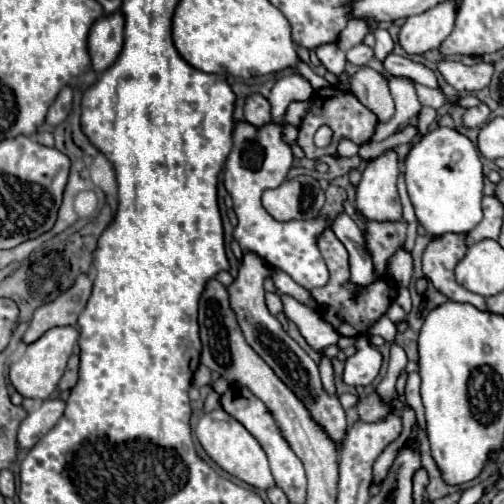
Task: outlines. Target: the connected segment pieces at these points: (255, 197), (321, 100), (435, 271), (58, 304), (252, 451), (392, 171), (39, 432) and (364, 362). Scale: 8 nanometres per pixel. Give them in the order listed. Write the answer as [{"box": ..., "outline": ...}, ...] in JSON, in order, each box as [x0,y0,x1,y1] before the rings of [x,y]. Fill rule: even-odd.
[{"box":[224,122,328,290],"outline":[[[240,122],[234,130],[234,148],[224,166],[224,186],[234,200],[234,212],[238,216],[234,240],[242,252],[258,254],[270,268],[278,268],[302,288],[314,290],[328,282],[328,268],[318,250],[318,238],[328,228],[328,218],[278,222],[260,204],[264,190],[280,186],[286,180],[292,160],[292,148],[282,140],[282,126],[270,122],[264,128],[254,128],[248,122]]]},{"box":[296,86,378,160],"outline":[[[326,86],[326,88],[316,90],[316,92],[312,94],[310,102],[312,102],[312,108],[310,108],[310,112],[306,114],[306,118],[302,120],[302,126],[298,128],[298,140],[296,140],[296,144],[302,148],[302,152],[304,152],[306,158],[318,160],[318,158],[324,156],[324,154],[336,158],[338,142],[340,142],[342,138],[348,138],[348,140],[352,140],[352,142],[356,142],[356,144],[366,144],[366,142],[372,138],[374,128],[376,128],[376,124],[378,124],[378,118],[374,116],[374,112],[370,112],[370,108],[366,108],[364,104],[360,104],[360,100],[356,100],[354,94],[350,94],[350,92],[346,92],[346,90],[340,90],[340,88],[336,88],[336,86]],[[322,124],[326,124],[326,126],[330,126],[330,128],[334,130],[334,140],[332,140],[332,144],[330,144],[328,148],[316,148],[314,142],[312,142],[314,132],[316,132]]]},{"box":[422,234,486,310],"outline":[[[446,234],[442,238],[434,238],[422,258],[424,276],[434,284],[436,290],[446,294],[450,300],[472,304],[478,310],[486,310],[486,300],[480,294],[468,292],[454,280],[454,266],[466,254],[462,234]]]},{"box":[22,276,92,344],"outline":[[[78,276],[70,292],[62,292],[58,300],[52,300],[50,304],[42,304],[42,308],[34,312],[32,322],[22,340],[30,344],[54,326],[76,326],[80,312],[84,310],[90,298],[90,292],[92,292],[92,280],[88,276]]]},{"box":[196,408,274,490],"outline":[[[222,408],[206,412],[198,426],[196,426],[196,438],[202,444],[202,448],[206,450],[206,454],[228,474],[244,480],[246,484],[254,486],[254,488],[262,488],[268,490],[274,486],[274,478],[270,474],[268,468],[268,460],[266,454],[262,450],[262,446],[258,444],[258,440],[236,420],[232,418],[228,412],[224,412]]]},{"box":[356,150,402,222],"outline":[[[388,150],[368,162],[362,180],[356,186],[356,210],[366,220],[398,222],[402,218],[402,204],[396,190],[398,156]]]},{"box":[18,396,66,450],"outline":[[[52,396],[44,400],[40,408],[28,412],[28,416],[18,426],[18,448],[30,450],[42,436],[46,436],[56,426],[60,416],[64,414],[64,408],[66,404],[60,398]]]},{"box":[342,336,382,386],"outline":[[[358,336],[358,342],[354,346],[358,352],[346,358],[342,380],[350,386],[368,386],[380,372],[382,354],[374,350],[364,336]]]}]

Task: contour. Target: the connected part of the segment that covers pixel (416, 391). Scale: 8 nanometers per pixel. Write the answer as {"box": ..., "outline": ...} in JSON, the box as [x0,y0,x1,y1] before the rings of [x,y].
{"box":[406,372,426,428],"outline":[[[410,372],[410,374],[408,374],[408,382],[406,382],[406,400],[408,400],[408,404],[416,410],[418,426],[420,426],[420,428],[426,428],[424,406],[422,406],[422,400],[420,400],[420,376],[418,376],[418,372]]]}

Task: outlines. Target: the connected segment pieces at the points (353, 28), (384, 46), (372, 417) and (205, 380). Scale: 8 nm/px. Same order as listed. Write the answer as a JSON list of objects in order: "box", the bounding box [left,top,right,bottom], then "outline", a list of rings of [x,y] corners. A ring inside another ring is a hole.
[{"box":[338,20,370,52],"outline":[[[350,20],[348,24],[346,24],[346,28],[340,32],[340,38],[338,38],[338,46],[346,52],[346,50],[350,50],[352,46],[356,46],[358,42],[362,42],[364,40],[364,36],[370,32],[370,28],[368,28],[368,22],[366,20]]]},{"box":[374,30,396,62],"outline":[[[374,30],[374,36],[376,36],[376,58],[382,62],[394,50],[396,42],[390,38],[388,30]]]},{"box":[358,392,394,422],"outline":[[[378,392],[368,394],[364,400],[358,402],[358,414],[362,422],[378,422],[378,420],[386,420],[386,416],[390,416],[394,412],[392,406],[388,406]]]},{"box":[192,364,210,388],"outline":[[[200,364],[198,366],[198,370],[196,370],[196,374],[194,374],[194,382],[192,382],[196,388],[204,388],[204,386],[208,386],[210,384],[210,370],[204,366],[204,364]]]}]

